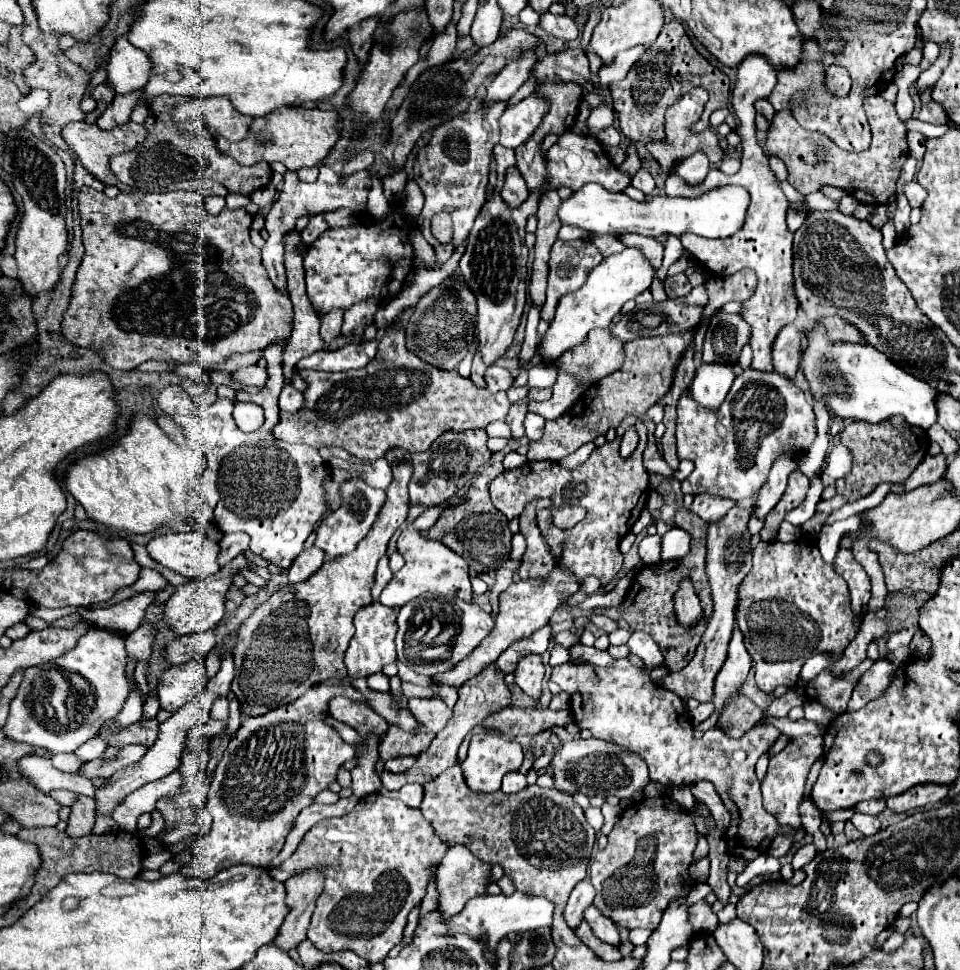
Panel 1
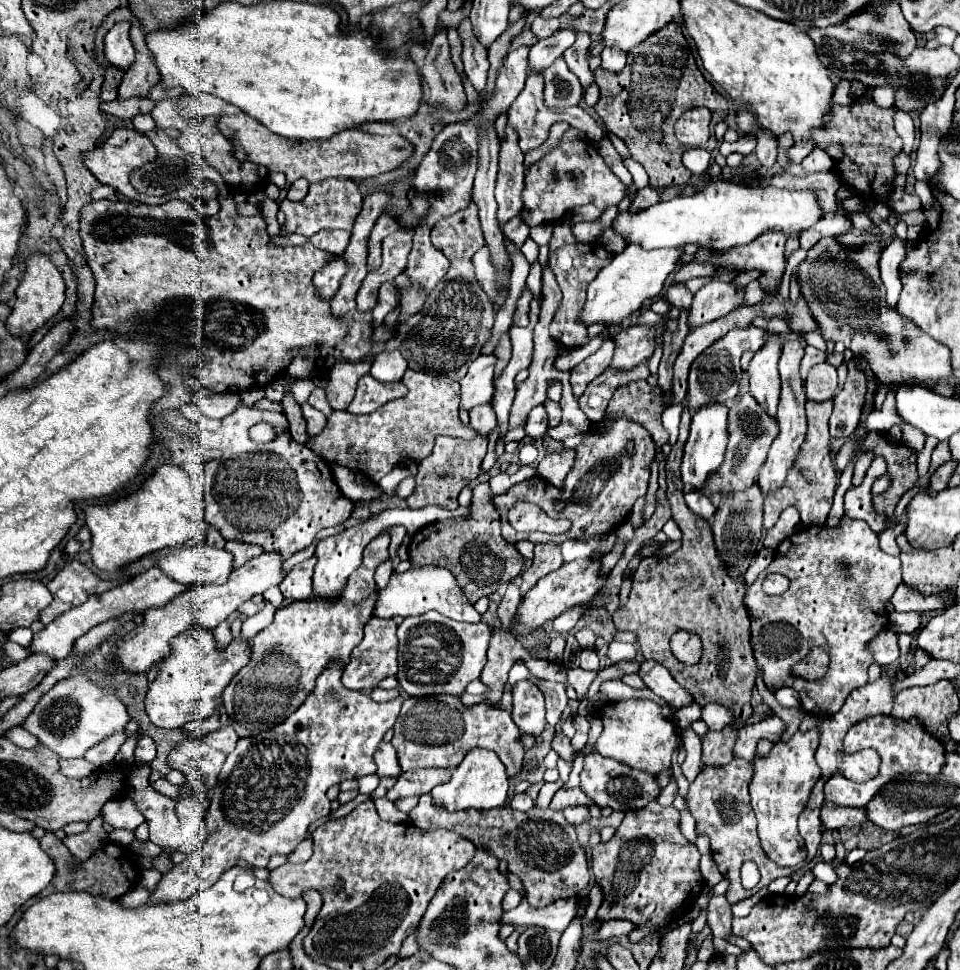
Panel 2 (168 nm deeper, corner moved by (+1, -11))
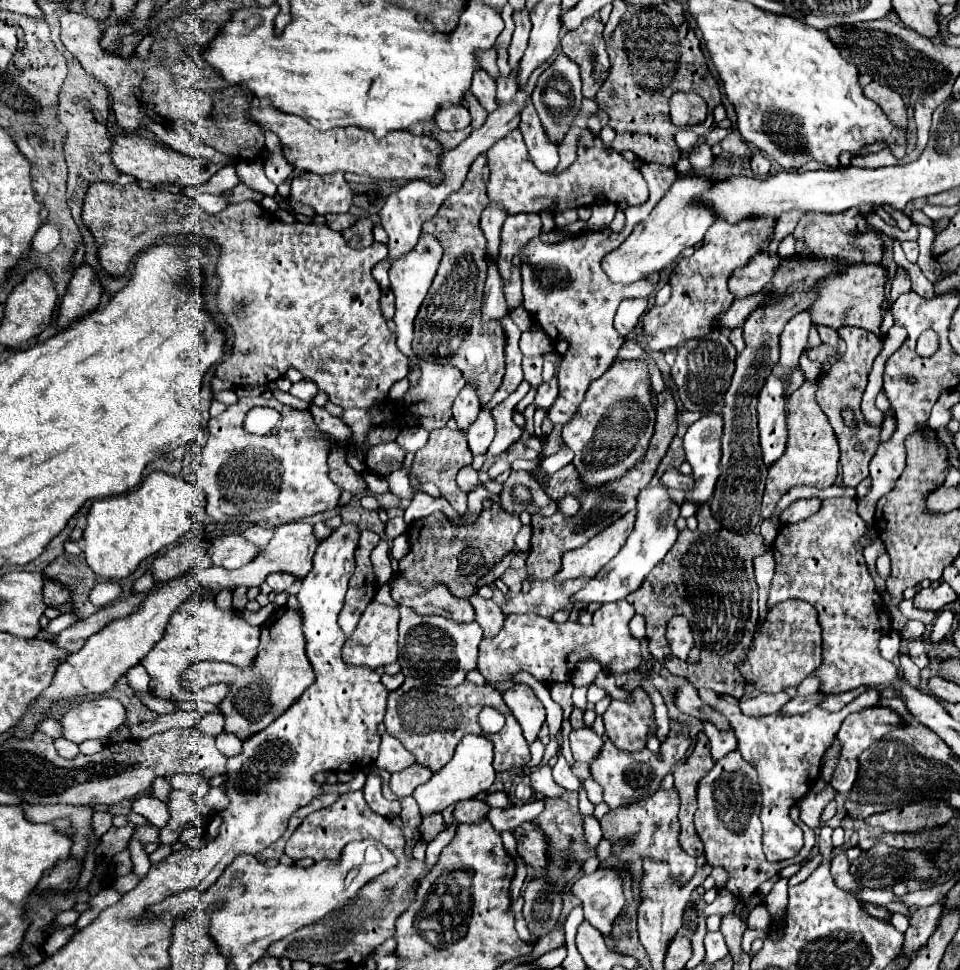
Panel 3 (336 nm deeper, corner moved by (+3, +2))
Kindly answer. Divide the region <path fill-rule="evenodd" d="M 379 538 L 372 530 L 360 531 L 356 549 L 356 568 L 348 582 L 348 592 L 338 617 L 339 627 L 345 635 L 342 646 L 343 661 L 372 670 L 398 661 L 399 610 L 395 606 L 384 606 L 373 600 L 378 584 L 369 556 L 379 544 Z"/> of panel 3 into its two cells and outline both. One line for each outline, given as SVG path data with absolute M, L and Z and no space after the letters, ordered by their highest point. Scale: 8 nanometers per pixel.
M362 530L359 533L356 568L348 582L348 592L338 617L339 627L345 636L355 632L361 614L369 602L372 602L377 591L377 578L375 578L369 556L379 544L379 538L379 535L372 530Z
M376 600L369 602L361 614L355 632L345 636L342 657L346 664L359 665L377 670L398 661L399 610L395 606L384 606Z

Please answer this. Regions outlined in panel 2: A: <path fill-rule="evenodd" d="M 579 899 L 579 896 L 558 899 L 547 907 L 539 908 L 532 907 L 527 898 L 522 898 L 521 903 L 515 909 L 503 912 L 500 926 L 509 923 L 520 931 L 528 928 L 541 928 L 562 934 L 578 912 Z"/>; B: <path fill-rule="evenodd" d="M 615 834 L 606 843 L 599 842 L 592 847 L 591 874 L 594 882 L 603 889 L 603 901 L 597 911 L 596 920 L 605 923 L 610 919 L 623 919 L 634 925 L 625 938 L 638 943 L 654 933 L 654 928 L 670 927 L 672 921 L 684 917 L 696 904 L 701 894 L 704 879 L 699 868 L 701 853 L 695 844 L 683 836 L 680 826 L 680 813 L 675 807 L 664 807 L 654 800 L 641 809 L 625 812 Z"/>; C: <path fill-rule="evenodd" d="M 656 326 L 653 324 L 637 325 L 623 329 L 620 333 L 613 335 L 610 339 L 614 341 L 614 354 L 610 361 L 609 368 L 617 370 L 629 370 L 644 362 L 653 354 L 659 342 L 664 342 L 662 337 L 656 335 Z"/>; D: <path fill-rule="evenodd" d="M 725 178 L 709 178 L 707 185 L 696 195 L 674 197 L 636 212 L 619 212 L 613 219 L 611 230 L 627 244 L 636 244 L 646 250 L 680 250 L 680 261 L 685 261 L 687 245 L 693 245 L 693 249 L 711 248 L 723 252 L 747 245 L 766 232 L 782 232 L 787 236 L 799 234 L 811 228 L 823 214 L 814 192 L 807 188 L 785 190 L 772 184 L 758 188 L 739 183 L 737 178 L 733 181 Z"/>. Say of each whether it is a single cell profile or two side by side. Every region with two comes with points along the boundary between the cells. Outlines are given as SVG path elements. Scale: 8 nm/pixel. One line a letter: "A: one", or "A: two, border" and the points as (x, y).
A: one
B: one
C: one
D: one

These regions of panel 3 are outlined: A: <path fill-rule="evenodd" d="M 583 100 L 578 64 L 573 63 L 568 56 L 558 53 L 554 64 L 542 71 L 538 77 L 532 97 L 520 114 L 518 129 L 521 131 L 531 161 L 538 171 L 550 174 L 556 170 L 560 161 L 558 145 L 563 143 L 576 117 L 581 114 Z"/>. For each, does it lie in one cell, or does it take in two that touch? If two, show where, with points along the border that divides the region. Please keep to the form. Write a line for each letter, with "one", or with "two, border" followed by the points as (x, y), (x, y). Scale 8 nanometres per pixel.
A: two, border (531, 98), (544, 134), (551, 142), (557, 145)

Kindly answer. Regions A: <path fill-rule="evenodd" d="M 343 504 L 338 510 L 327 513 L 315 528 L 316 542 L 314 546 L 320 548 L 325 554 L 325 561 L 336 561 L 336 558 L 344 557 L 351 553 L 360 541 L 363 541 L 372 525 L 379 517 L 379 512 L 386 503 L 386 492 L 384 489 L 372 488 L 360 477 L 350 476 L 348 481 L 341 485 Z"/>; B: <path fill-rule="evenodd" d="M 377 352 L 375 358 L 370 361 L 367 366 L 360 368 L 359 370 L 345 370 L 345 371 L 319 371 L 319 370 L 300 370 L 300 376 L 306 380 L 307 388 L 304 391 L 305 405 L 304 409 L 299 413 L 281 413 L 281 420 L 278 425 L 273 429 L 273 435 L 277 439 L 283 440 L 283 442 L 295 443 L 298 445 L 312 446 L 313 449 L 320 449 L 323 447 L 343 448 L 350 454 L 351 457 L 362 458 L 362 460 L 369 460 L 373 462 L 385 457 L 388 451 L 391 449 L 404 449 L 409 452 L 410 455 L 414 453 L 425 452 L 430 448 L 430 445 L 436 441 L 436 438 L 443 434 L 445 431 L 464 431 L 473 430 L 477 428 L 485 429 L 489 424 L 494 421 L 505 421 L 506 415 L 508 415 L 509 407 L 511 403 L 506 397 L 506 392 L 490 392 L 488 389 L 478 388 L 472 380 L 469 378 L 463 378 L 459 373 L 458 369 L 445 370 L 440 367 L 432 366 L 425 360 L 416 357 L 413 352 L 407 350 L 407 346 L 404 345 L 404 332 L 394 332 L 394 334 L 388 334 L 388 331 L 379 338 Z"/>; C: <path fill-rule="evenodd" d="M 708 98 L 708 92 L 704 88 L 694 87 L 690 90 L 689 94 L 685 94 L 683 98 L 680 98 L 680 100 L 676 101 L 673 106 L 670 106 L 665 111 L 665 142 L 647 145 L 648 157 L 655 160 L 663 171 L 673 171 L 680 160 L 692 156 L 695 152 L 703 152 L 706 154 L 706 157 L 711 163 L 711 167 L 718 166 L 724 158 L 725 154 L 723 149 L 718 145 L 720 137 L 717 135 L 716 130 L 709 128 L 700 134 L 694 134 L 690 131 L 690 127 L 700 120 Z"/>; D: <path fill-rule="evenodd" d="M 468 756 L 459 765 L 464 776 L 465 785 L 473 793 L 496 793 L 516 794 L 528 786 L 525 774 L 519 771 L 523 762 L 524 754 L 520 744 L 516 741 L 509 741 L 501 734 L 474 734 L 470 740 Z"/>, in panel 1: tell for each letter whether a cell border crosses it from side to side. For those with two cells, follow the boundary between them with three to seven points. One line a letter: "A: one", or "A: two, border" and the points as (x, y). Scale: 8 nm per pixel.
A: one
B: one
C: one
D: two, border (518, 771), (508, 772), (501, 779), (501, 790)

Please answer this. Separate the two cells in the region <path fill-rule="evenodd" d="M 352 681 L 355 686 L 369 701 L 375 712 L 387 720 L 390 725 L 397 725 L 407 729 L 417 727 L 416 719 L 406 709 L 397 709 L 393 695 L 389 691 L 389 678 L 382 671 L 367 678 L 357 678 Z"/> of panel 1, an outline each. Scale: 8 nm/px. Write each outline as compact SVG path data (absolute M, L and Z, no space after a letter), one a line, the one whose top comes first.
M382 671L370 675L367 677L367 686L368 689L372 689L375 692L383 692L383 693L388 693L389 691L389 678L383 674Z
M357 678L351 681L352 685L368 699L372 709L381 714L390 725L397 725L407 729L417 727L416 719L413 719L413 716L408 713L407 708L397 709L398 704L393 701L393 695L390 691L383 693L368 689L367 678Z

